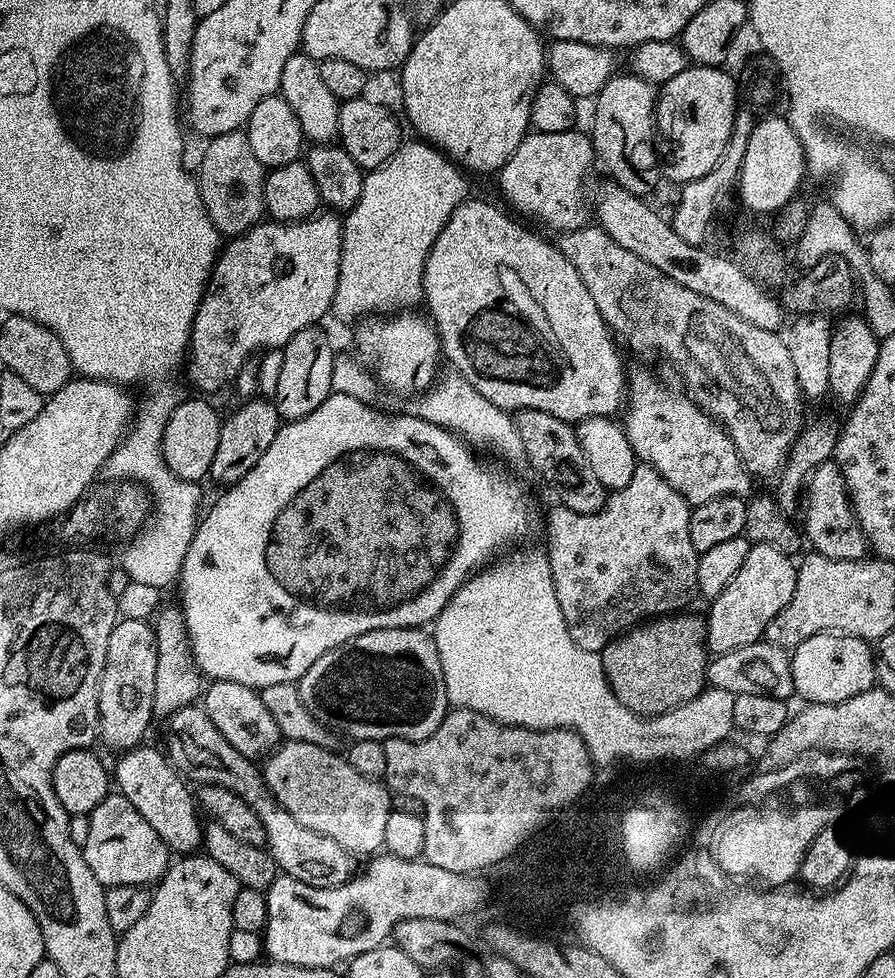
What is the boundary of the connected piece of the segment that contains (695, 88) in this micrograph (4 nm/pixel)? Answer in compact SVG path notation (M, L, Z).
M690 66L659 89L656 98L656 135L662 172L681 186L714 170L722 157L738 111L738 84L723 67Z

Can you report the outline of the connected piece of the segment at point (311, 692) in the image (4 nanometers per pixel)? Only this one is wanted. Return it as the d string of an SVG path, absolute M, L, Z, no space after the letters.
M423 627L419 628L383 628L382 630L370 630L366 634L358 634L358 638L350 638L350 642L342 642L342 646L334 646L326 654L322 654L318 658L318 662L314 662L314 666L310 666L310 670L306 670L306 674L302 674L302 678L298 681L300 689L300 697L302 698L302 706L306 706L306 710L310 710L310 714L314 714L314 718L320 724L325 724L333 733L348 736L349 741L354 740L389 740L390 738L402 738L403 740L425 740L430 738L430 734L434 734L434 730L438 730L438 726L442 726L444 715L450 711L448 703L448 695L446 694L446 682L442 678L442 662L438 658L438 646L435 639L431 635L428 636Z

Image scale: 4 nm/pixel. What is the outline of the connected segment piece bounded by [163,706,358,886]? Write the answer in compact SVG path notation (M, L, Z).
M203 707L180 708L174 715L167 717L166 724L168 733L164 736L163 747L168 759L176 765L177 772L189 781L197 780L200 786L224 787L240 796L262 822L265 845L283 875L298 878L298 882L310 882L310 886L347 884L357 875L358 864L356 868L357 857L354 853L338 846L334 838L326 838L326 834L310 830L310 826L302 826L302 822L298 822L298 818L294 818L286 806L277 802L264 781L263 771L253 761L238 754L238 750L234 750L226 738L222 738L218 726L210 722Z

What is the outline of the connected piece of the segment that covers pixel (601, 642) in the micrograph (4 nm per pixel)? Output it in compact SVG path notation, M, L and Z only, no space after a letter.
M637 463L634 470L634 478L625 488L617 488L605 499L603 505L595 512L580 514L563 506L555 506L548 512L548 552L546 558L550 562L550 570L554 578L554 594L558 594L558 606L562 606L562 618L566 618L566 626L570 630L570 638L582 646L582 650L600 653L605 646L612 641L614 636L621 632L649 619L657 616L666 616L673 612L687 609L692 599L697 599L698 593L698 553L694 550L694 542L690 542L690 514L692 508L688 499L670 482L666 482L658 474L658 470L651 468L649 464Z

